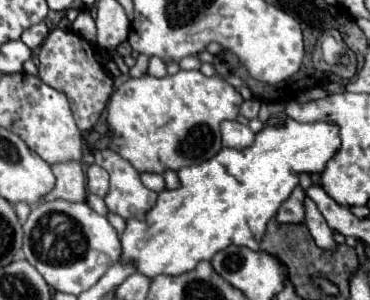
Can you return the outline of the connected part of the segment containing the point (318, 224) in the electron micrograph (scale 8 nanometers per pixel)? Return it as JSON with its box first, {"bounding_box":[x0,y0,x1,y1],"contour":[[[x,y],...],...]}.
{"bounding_box":[305,196,335,250],"contour":[[[307,196],[305,200],[305,224],[313,236],[313,240],[317,242],[319,248],[327,248],[327,250],[335,250],[335,240],[333,240],[333,232],[329,228],[329,224],[325,222],[323,214],[319,212],[317,204]]]}

